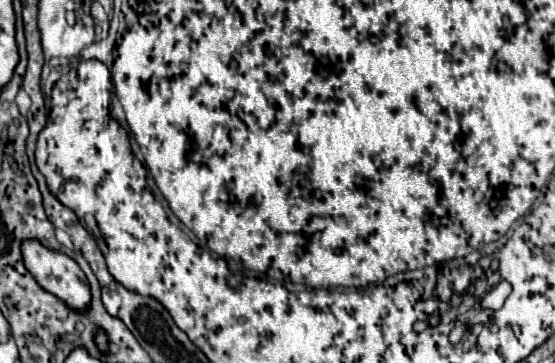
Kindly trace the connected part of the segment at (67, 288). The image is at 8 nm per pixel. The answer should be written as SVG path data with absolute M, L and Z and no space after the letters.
M23 240L21 252L23 252L25 268L41 284L41 288L45 288L47 292L53 292L59 300L69 304L69 308L77 308L77 310L87 308L87 304L91 300L91 292L89 292L87 278L85 278L83 270L77 266L75 260L71 260L63 252L55 252L55 250L47 248L47 246L43 246L39 240Z

